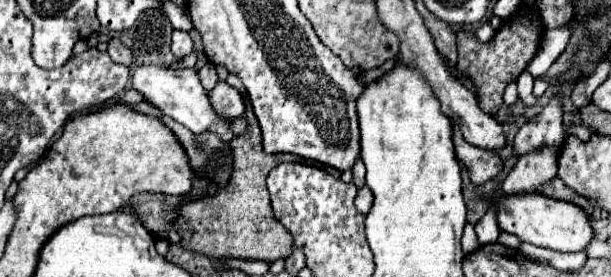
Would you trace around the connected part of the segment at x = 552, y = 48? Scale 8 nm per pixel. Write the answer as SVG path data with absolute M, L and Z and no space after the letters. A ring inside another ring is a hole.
M570 25L562 27L562 29L554 29L554 31L546 31L542 37L542 45L540 51L536 53L536 57L530 61L528 71L538 77L542 73L546 73L546 69L556 61L556 57L564 51L566 43L570 39Z

